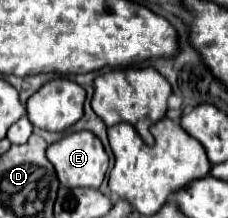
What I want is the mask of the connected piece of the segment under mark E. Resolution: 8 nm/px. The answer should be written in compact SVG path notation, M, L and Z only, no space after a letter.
M76 131L76 133L62 137L60 141L48 145L46 155L56 169L58 181L64 187L94 187L94 189L98 189L108 171L108 155L102 147L102 141L92 131Z

